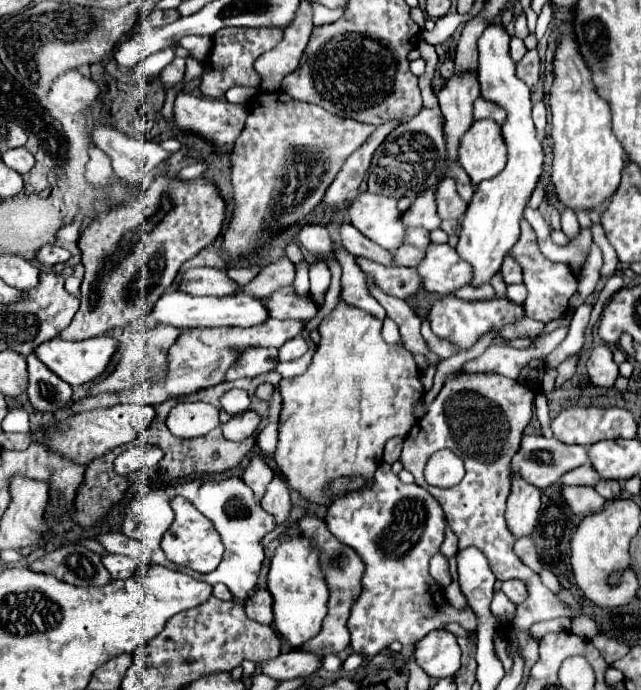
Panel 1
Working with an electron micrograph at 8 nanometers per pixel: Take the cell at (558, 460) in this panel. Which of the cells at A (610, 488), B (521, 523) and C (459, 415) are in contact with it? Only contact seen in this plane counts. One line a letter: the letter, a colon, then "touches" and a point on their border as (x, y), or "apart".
A: apart
B: touches (526, 480)
C: touches (514, 454)

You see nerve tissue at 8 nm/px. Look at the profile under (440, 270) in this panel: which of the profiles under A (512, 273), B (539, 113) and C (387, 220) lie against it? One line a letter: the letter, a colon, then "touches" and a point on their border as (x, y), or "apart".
A: apart
B: apart
C: apart

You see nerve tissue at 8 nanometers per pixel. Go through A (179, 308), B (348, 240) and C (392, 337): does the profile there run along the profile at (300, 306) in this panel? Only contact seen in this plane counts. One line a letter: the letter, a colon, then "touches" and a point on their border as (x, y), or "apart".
A: touches (266, 308)
B: apart
C: apart

